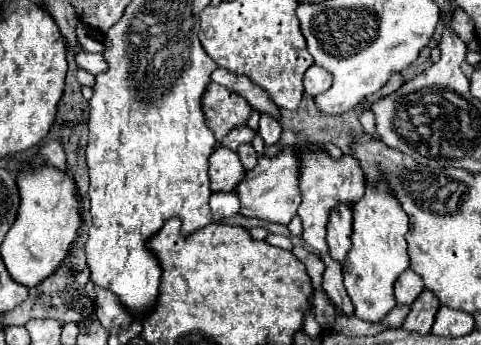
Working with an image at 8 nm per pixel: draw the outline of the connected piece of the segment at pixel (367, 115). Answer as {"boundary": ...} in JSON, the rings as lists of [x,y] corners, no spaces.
{"boundary":[[[366,109],[360,115],[360,123],[362,124],[364,131],[370,134],[372,137],[376,139],[380,139],[380,136],[376,132],[375,128],[375,118],[371,109]]]}

